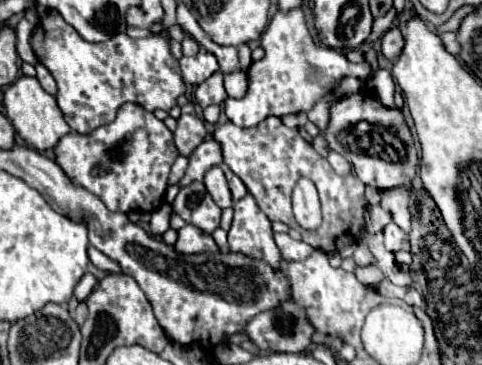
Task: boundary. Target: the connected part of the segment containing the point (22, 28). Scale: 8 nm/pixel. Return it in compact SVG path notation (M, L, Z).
M22 18L18 22L18 26L16 26L16 38L18 38L16 48L18 48L18 54L20 54L20 58L24 62L30 62L30 64L38 62L36 56L34 56L34 52L32 52L32 48L30 48L30 36L34 34L34 28L36 28L36 24L32 24L26 18Z

